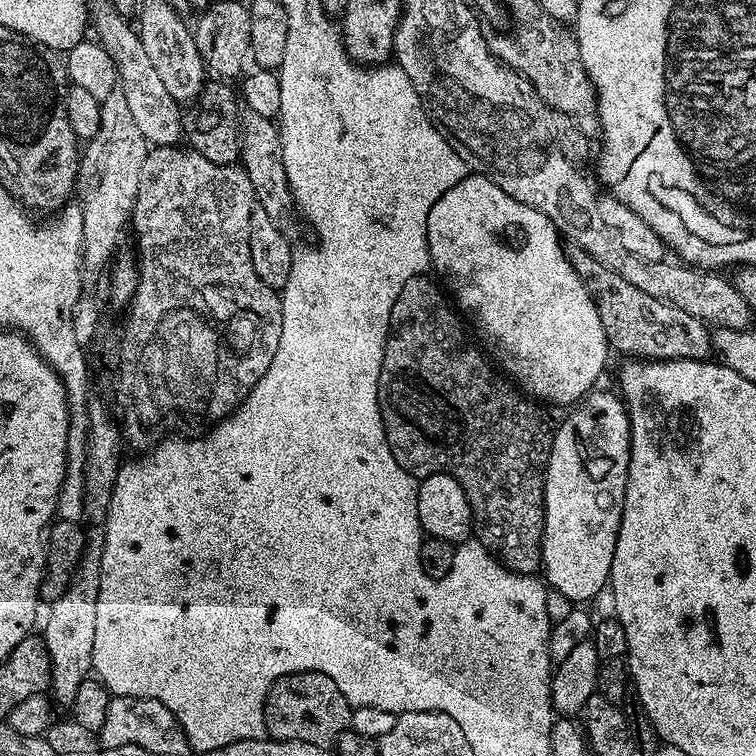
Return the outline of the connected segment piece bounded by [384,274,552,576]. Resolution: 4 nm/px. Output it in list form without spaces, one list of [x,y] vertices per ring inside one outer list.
[[[428,274],[406,282],[388,323],[388,340],[384,343],[388,368],[416,372],[428,388],[448,388],[452,384],[452,471],[449,474],[460,483],[470,502],[475,539],[511,572],[531,576],[542,568],[544,465],[546,450],[552,447],[548,416],[535,399],[509,383],[493,367],[489,357],[468,341],[443,291]]]

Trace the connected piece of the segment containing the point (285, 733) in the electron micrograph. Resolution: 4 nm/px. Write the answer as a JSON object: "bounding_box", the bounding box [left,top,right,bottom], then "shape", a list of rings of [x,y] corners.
{"bounding_box":[264,672,352,748],"shape":[[[295,672],[289,676],[280,676],[270,686],[270,690],[264,693],[264,731],[271,739],[274,740],[293,740],[294,742],[310,742],[319,748],[326,748],[335,745],[338,734],[349,731],[352,722],[352,705],[346,702],[346,698],[342,698],[342,690],[338,690],[338,686],[334,686],[331,678],[326,678],[326,674],[318,674],[317,672]]]}

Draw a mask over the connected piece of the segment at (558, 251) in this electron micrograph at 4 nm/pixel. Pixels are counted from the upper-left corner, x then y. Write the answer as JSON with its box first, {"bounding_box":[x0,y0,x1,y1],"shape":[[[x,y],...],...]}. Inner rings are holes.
{"bounding_box":[426,174,610,406],"shape":[[[465,174],[458,182],[458,186],[450,186],[450,190],[446,190],[440,195],[438,202],[434,202],[434,206],[430,206],[430,214],[426,218],[426,242],[428,243],[428,259],[434,272],[436,268],[437,273],[435,272],[435,275],[447,285],[450,292],[450,287],[452,287],[453,293],[451,292],[451,295],[454,297],[454,300],[454,295],[456,295],[457,300],[455,300],[455,303],[457,305],[460,303],[468,311],[469,318],[476,323],[477,330],[484,335],[484,340],[488,343],[489,349],[487,348],[487,351],[491,353],[494,360],[494,355],[496,355],[497,361],[495,360],[495,363],[529,397],[535,398],[545,405],[568,404],[567,406],[572,406],[583,400],[589,392],[597,387],[596,379],[603,374],[604,363],[608,360],[608,352],[610,353],[606,330],[602,330],[602,318],[598,318],[596,301],[588,293],[588,287],[584,284],[583,278],[576,273],[576,267],[572,265],[569,253],[567,251],[564,253],[565,245],[562,243],[562,237],[557,232],[554,222],[550,222],[550,218],[546,214],[534,210],[534,206],[526,206],[522,202],[518,202],[518,198],[510,198],[510,194],[506,194],[506,190],[502,190],[497,184],[490,182],[490,178],[475,174]]]}

